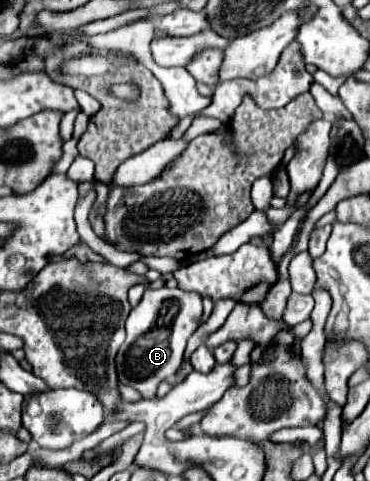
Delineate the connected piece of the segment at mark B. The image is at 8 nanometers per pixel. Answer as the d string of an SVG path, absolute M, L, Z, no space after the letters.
M147 289L139 305L129 313L125 321L127 339L115 359L119 383L131 385L145 399L157 397L159 383L177 373L183 361L187 339L199 327L201 313L203 305L197 293L185 293L181 289Z

